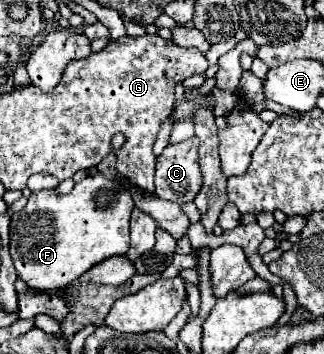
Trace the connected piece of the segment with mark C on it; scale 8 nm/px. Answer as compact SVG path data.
M198 137L178 145L168 145L156 161L156 195L178 205L194 201L200 191L202 175L198 171Z

